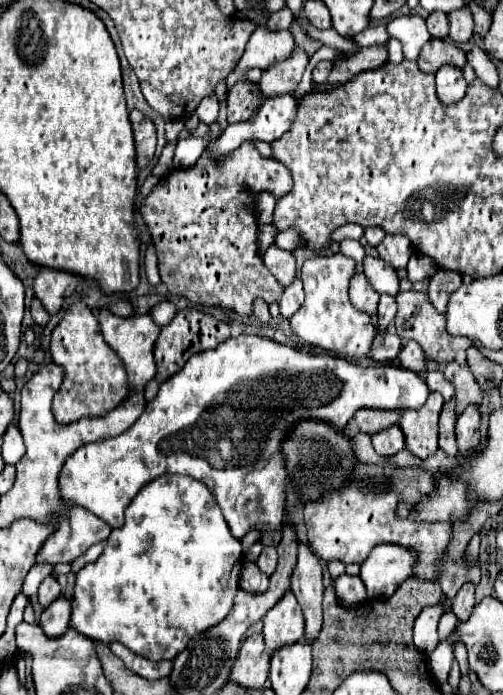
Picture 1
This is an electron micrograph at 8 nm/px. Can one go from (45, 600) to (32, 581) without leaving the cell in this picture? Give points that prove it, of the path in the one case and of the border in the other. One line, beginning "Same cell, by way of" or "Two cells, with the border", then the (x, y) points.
Two cells, with the border (37, 594), (40, 584), (49, 575), (53, 575)

